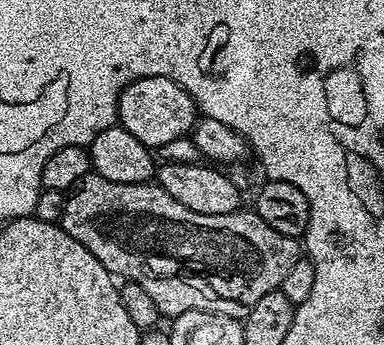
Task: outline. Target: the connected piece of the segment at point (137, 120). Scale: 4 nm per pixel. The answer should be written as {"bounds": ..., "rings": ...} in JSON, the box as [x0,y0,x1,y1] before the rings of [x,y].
{"bounds":[116,76,198,150],"rings":[[[143,76],[132,80],[120,91],[116,107],[119,127],[130,130],[138,142],[153,150],[164,148],[175,142],[179,136],[187,137],[198,118],[198,109],[190,94],[170,78]]]}

